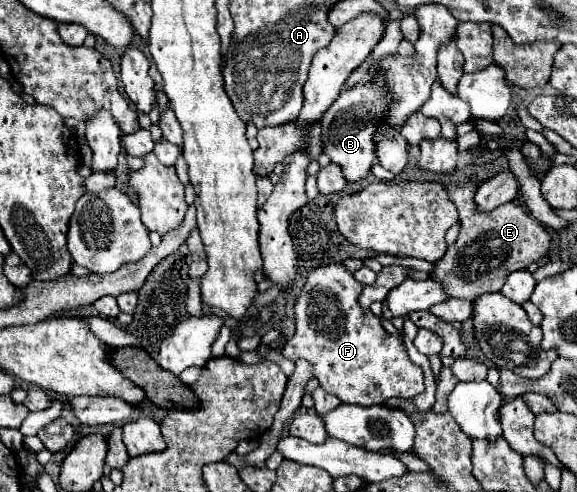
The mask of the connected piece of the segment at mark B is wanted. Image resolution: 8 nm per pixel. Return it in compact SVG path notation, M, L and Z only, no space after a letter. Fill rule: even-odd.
M359 84L349 90L345 90L331 108L321 118L321 142L323 152L331 158L333 164L337 164L345 172L347 182L361 182L371 166L375 164L375 146L373 146L373 132L377 130L377 122L381 120L381 114L387 112L387 106L391 100L385 94L387 88L381 88L381 84Z

